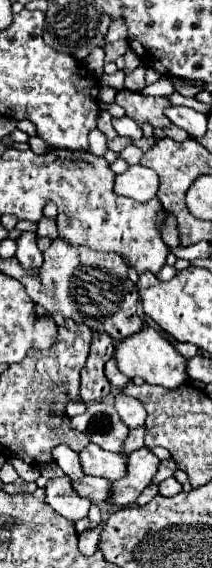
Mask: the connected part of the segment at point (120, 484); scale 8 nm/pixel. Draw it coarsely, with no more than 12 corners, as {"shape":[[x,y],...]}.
{"shape":[[148,448],[126,458],[126,476],[110,488],[118,508],[134,504],[160,460]]}

